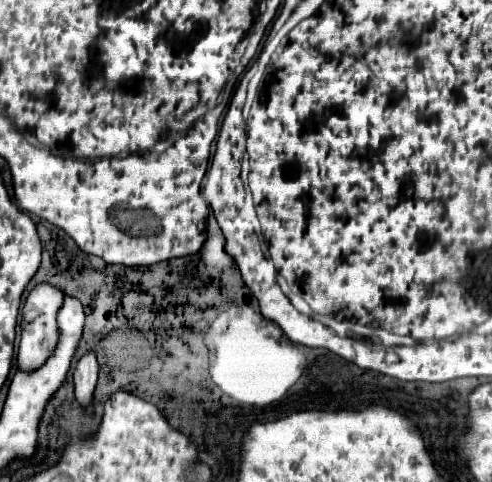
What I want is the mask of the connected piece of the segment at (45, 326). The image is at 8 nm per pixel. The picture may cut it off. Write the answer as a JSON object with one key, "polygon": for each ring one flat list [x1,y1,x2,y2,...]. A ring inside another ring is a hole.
{"polygon":[[39,284,35,286,21,310,21,344,17,352,17,366,23,372,35,372,39,370,47,358,53,354,57,340,59,340,59,326,57,326,57,312,63,306,63,294,59,288,51,284]]}

